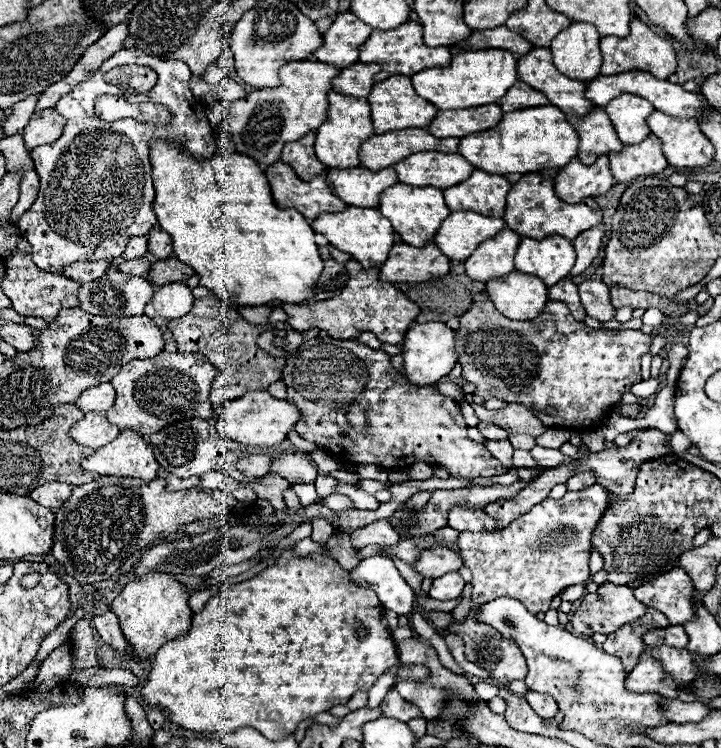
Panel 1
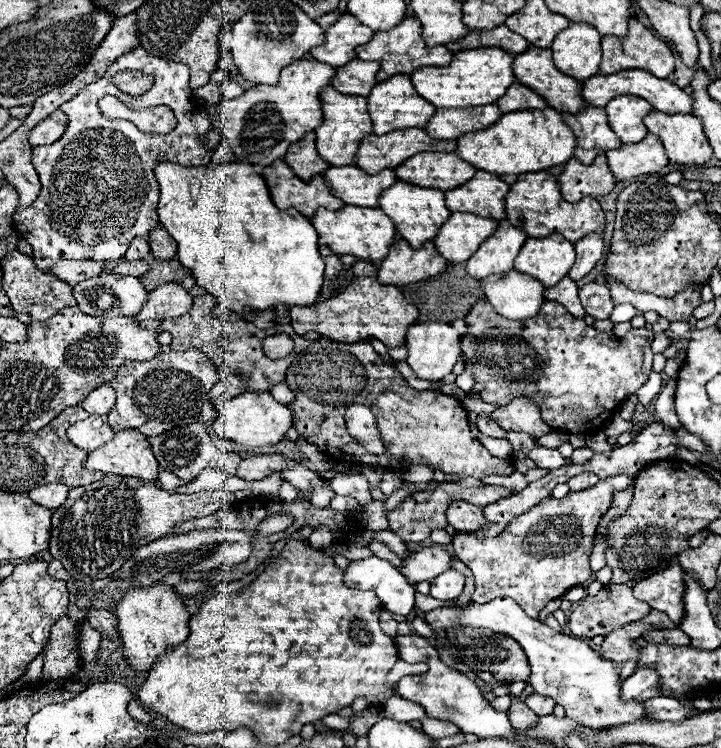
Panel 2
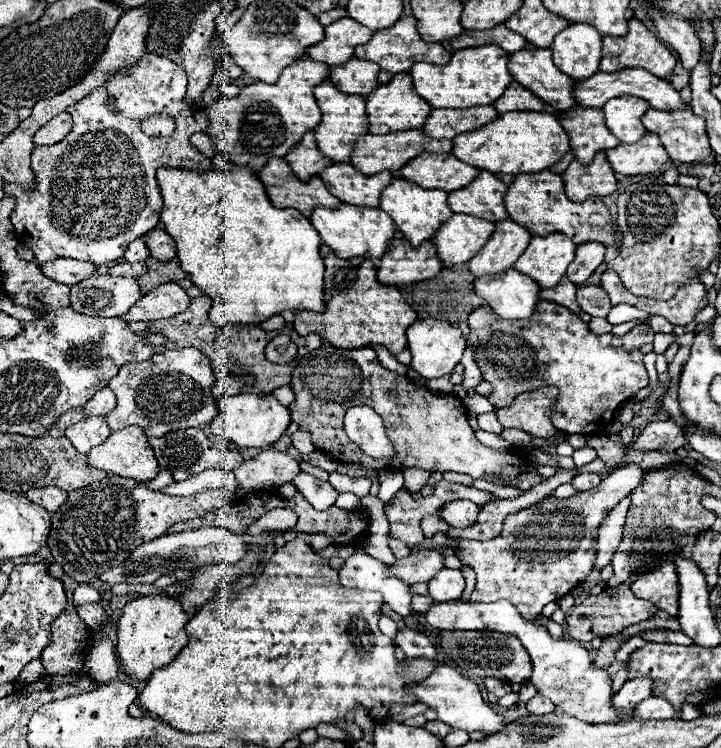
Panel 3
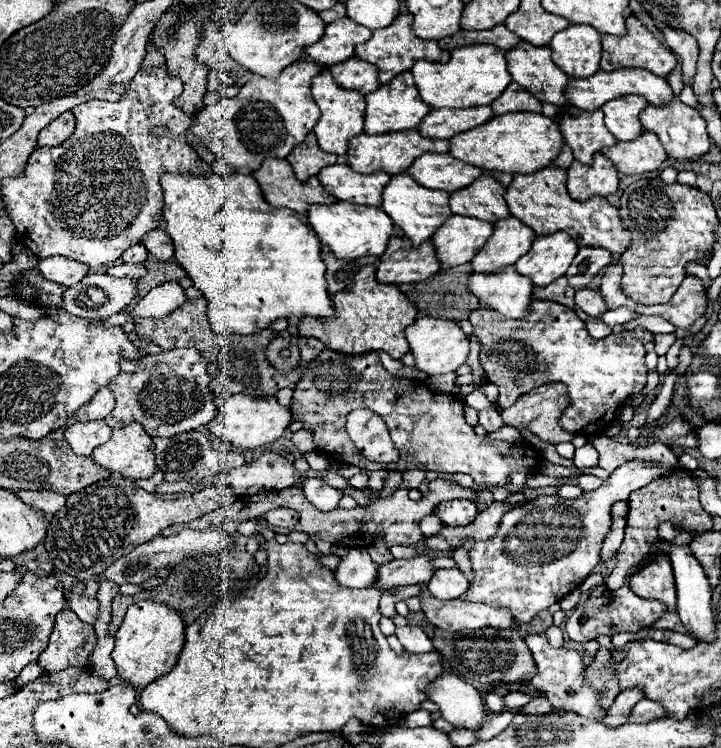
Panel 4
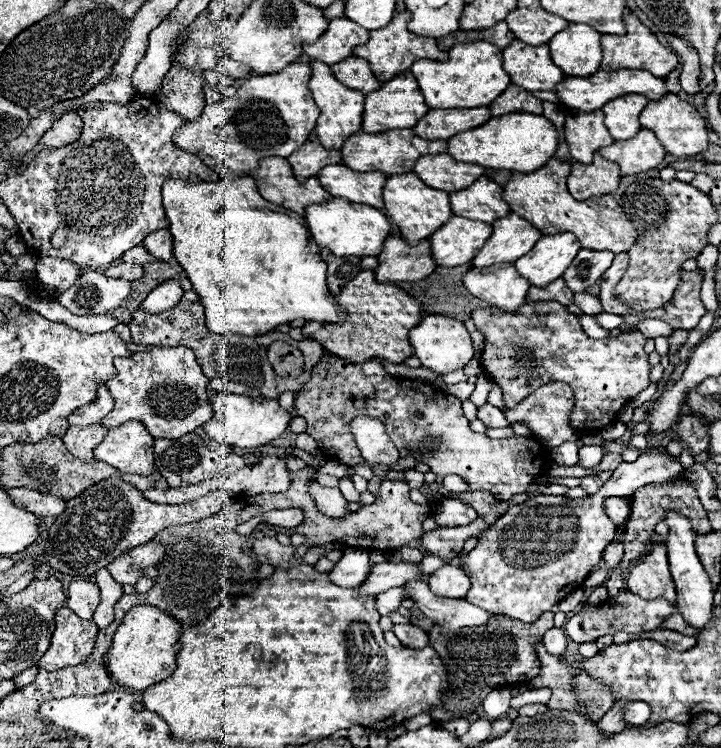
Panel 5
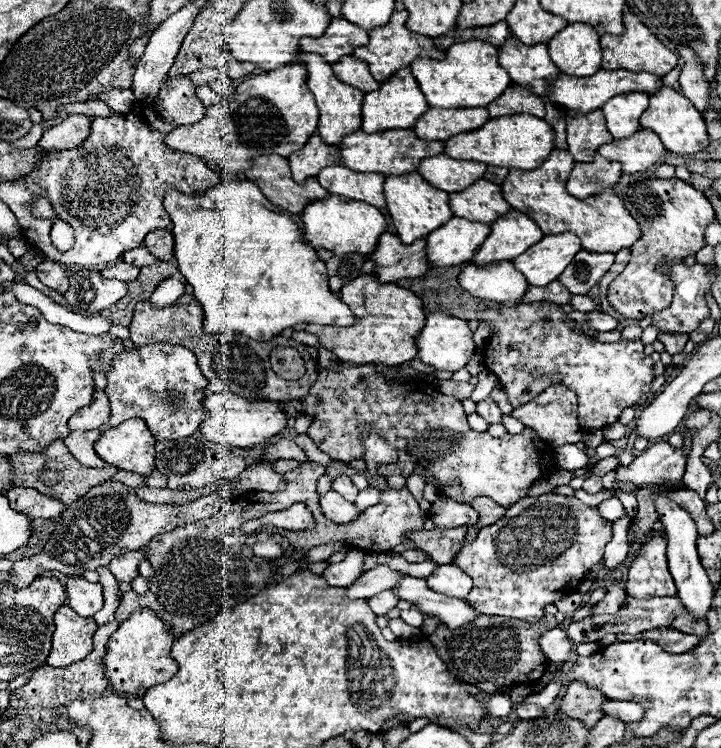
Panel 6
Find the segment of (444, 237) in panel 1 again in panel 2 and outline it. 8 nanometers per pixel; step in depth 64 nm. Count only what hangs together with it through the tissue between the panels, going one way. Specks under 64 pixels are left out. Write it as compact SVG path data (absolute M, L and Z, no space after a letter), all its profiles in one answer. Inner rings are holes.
M454 212L438 230L434 246L448 262L466 262L498 228L496 220L468 212Z

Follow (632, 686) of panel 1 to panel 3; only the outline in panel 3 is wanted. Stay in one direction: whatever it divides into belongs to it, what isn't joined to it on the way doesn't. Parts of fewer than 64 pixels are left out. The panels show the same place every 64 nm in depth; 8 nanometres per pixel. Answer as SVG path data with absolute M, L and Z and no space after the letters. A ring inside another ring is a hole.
M638 678L638 680L630 680L622 686L620 692L614 694L612 698L612 706L620 712L620 716L630 714L630 710L644 700L644 696L650 696L650 680L648 678Z

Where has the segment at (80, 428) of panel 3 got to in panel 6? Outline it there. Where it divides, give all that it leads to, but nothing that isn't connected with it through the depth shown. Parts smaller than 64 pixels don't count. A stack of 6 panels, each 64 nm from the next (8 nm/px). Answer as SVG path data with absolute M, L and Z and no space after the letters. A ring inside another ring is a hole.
M76 430L76 432L70 432L64 444L80 464L88 468L100 468L104 466L104 460L100 460L100 456L96 456L94 452L94 444L98 438L100 438L100 430L88 430L88 432Z

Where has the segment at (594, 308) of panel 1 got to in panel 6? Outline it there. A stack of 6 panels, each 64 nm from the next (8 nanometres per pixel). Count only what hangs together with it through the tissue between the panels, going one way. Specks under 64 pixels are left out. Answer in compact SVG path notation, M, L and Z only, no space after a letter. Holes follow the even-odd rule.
M572 296L568 304L578 312L594 312L598 308L588 296Z

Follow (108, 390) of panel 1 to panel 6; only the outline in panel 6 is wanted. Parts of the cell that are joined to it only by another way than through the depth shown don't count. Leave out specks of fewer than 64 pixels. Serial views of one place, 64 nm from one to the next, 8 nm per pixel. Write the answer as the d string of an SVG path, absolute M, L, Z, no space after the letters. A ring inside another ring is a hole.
M94 392L94 400L90 406L80 408L70 420L68 428L70 430L94 430L102 428L108 424L110 418L110 404L104 392Z

